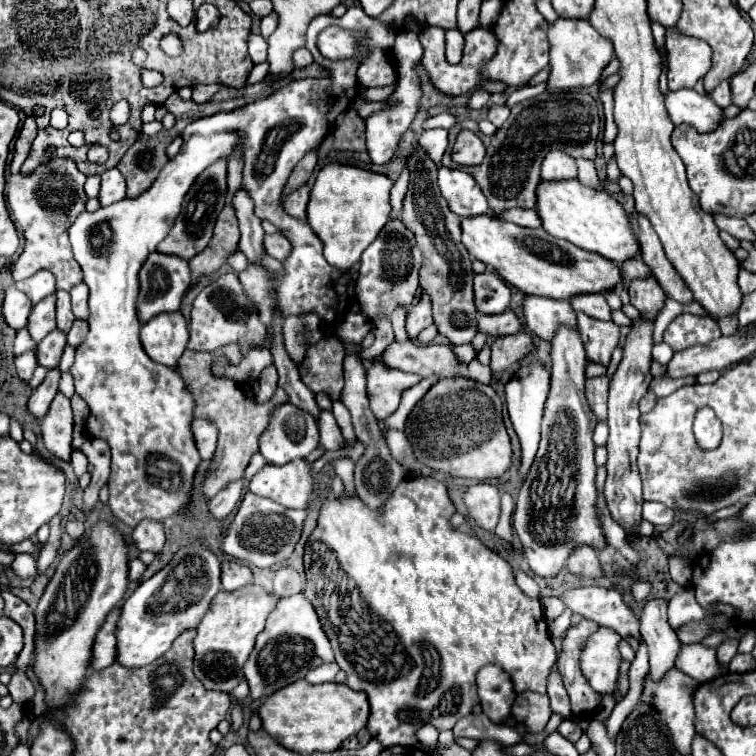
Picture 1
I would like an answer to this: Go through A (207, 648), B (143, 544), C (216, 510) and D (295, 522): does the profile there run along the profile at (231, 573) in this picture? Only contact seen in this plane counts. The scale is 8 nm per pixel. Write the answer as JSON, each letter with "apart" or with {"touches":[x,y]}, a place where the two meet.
{"A":{"touches":[238,588]},"B":"apart","C":"apart","D":{"touches":[242,562]}}

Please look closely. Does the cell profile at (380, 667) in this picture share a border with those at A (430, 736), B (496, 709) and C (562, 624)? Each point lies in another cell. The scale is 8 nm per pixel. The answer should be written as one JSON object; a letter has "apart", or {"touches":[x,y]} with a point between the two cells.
{"A":{"touches":[423,725]},"B":{"touches":[502,669]},"C":{"touches":[549,630]}}

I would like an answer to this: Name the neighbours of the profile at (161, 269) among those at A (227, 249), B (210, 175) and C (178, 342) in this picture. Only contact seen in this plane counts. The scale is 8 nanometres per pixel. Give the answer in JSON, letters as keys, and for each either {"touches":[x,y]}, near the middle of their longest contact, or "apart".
{"A":{"touches":[190,274]},"B":{"touches":[172,255]},"C":{"touches":[160,314]}}

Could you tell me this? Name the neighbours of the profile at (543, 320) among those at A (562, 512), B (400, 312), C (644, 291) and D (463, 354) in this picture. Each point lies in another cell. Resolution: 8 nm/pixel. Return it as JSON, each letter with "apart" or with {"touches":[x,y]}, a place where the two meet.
{"A":{"touches":[559,326]},"B":"apart","C":"apart","D":"apart"}

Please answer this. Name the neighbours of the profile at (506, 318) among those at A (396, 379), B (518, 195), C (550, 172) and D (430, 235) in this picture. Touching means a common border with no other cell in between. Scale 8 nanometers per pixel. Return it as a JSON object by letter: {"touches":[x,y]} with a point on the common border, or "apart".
{"A":"apart","B":"apart","C":"apart","D":{"touches":[476,323]}}

